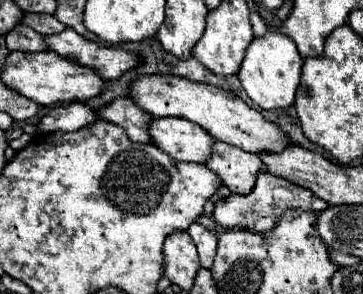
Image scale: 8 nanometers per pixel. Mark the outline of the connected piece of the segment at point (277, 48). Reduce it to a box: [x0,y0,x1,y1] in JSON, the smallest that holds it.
[238,33,302,109]

